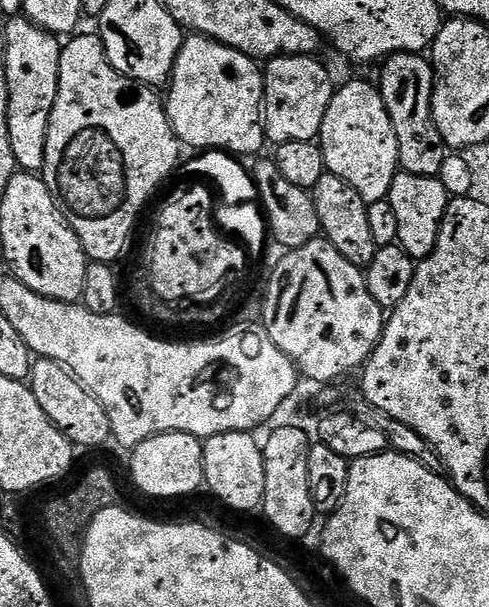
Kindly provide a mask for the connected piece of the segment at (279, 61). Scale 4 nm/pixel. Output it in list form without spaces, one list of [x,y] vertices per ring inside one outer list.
[[[276,55],[266,60],[263,71],[263,130],[272,144],[318,140],[325,109],[335,96],[331,75],[310,55]]]

